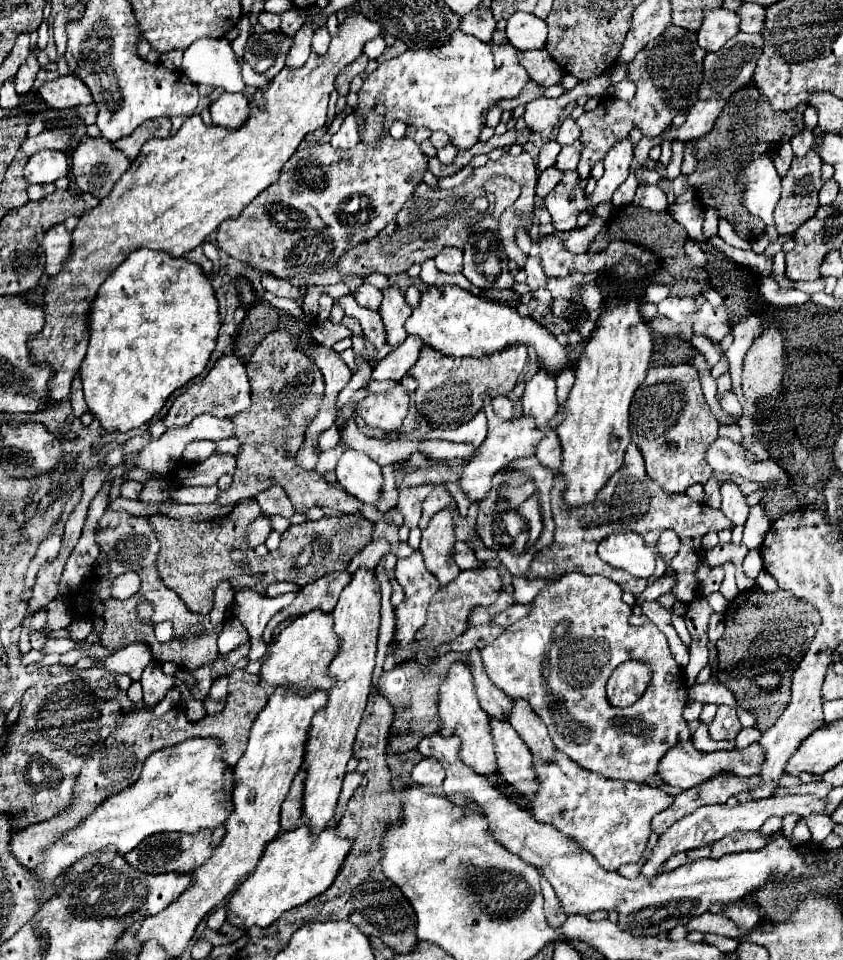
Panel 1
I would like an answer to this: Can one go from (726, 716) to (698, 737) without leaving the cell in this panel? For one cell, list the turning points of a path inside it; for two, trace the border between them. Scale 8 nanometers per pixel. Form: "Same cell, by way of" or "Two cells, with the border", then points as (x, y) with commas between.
Two cells, with the border (708, 723), (708, 733), (713, 740), (734, 741)

